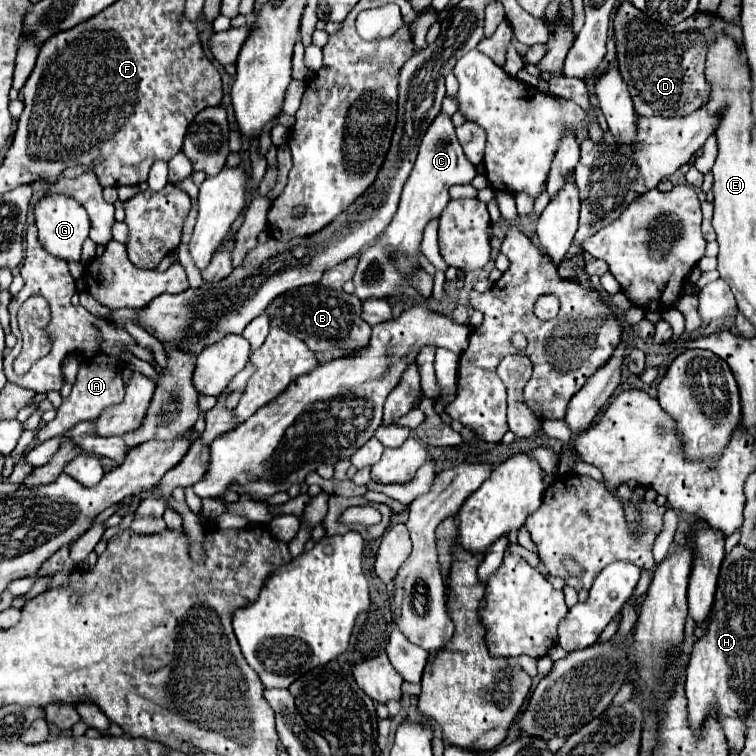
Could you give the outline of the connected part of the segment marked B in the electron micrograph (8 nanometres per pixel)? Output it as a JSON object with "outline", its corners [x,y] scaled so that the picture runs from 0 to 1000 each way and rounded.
{"outline":[[[423,374],[402,377],[368,390],[352,406],[352,417],[357,419],[360,433],[370,433],[399,448],[423,480],[463,470],[479,462],[489,448],[489,430],[476,419],[476,396],[452,382],[431,382]]]}

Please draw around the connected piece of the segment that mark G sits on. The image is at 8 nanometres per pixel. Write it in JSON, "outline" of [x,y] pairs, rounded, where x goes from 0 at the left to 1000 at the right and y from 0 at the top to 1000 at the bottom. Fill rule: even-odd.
{"outline":[[[82,255],[58,258],[45,274],[45,287],[50,300],[50,319],[63,335],[77,337],[87,345],[106,345],[106,332],[108,332],[108,321],[116,313],[119,292],[114,276],[98,261],[87,261]]]}

